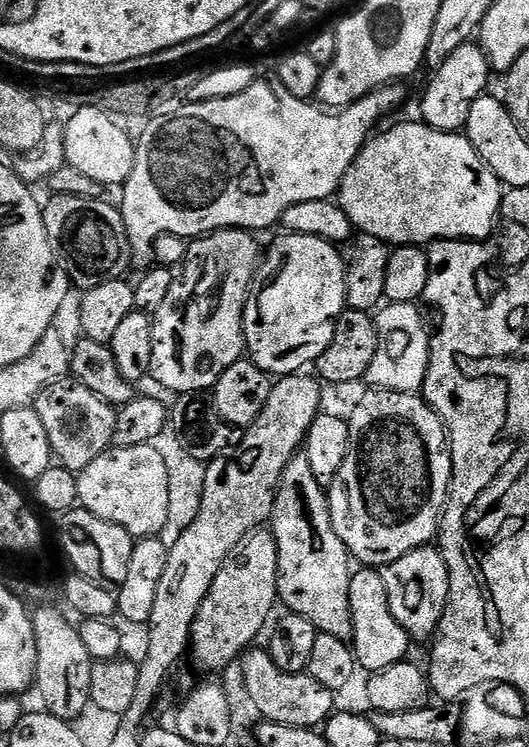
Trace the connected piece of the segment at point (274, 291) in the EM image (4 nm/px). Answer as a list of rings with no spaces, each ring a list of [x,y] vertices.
[[[313,236],[281,237],[258,268],[268,281],[255,289],[244,307],[247,355],[273,378],[300,374],[307,364],[315,365],[334,338],[336,319],[348,308],[348,269],[341,249]]]

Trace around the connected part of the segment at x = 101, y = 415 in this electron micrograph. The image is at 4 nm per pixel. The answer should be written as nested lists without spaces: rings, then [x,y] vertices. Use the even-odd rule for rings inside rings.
[[[65,378],[58,384],[52,384],[42,394],[38,394],[34,405],[38,418],[42,418],[42,426],[46,430],[46,438],[50,438],[52,455],[58,461],[59,467],[69,468],[71,472],[80,473],[94,462],[109,448],[113,447],[114,426],[116,425],[117,409],[113,405],[107,404],[94,390],[88,390],[86,386],[80,384],[75,378]]]

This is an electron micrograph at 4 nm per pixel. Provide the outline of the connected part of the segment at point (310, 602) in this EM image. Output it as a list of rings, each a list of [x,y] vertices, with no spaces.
[[[297,454],[282,474],[270,531],[278,546],[279,603],[288,607],[291,615],[306,618],[317,632],[351,641],[354,622],[350,614],[350,582],[354,561],[342,538],[338,538],[338,530],[334,530],[325,485],[302,454]]]

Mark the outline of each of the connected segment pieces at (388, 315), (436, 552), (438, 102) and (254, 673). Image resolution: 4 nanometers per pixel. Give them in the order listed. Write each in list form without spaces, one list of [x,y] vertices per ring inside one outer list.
[[[385,303],[375,313],[378,330],[378,354],[374,354],[374,362],[366,377],[373,389],[386,392],[419,393],[424,387],[424,379],[428,373],[430,358],[430,328],[424,325],[424,316],[416,304]]]
[[[425,546],[410,550],[410,554],[402,554],[402,558],[383,565],[379,573],[386,582],[390,614],[398,618],[398,626],[402,626],[413,641],[431,641],[437,635],[448,601],[448,571],[439,547]]]
[[[469,42],[458,46],[440,68],[435,69],[432,81],[424,92],[424,101],[420,104],[423,123],[443,132],[460,132],[467,125],[470,118],[470,106],[479,96],[489,91],[488,79],[494,76],[492,65],[488,62],[488,55],[479,43]]]
[[[252,650],[243,657],[242,673],[250,698],[258,706],[261,717],[265,720],[282,722],[286,726],[319,729],[329,716],[333,715],[332,700],[334,693],[326,690],[314,678],[299,672],[283,672],[272,660],[271,651]]]

